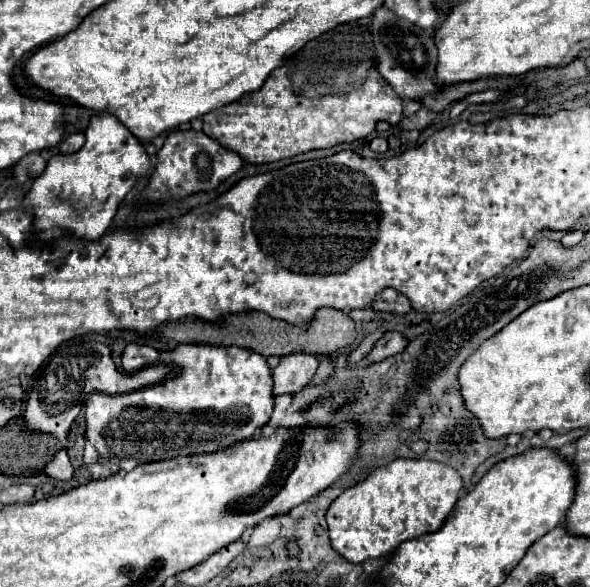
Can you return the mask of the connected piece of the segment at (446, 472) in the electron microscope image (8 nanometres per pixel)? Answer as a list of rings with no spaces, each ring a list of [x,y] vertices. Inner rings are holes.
[[[396,459],[330,503],[326,521],[332,549],[348,563],[392,555],[400,543],[426,531],[438,531],[454,509],[460,489],[462,479],[448,465],[426,459]]]

